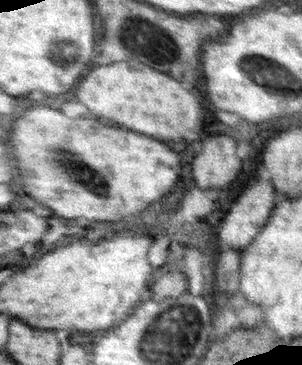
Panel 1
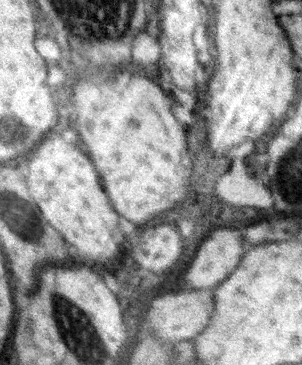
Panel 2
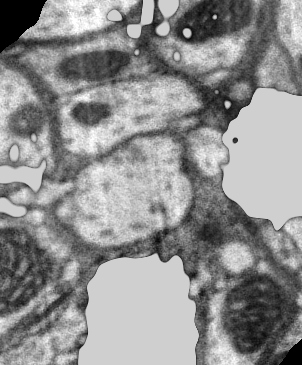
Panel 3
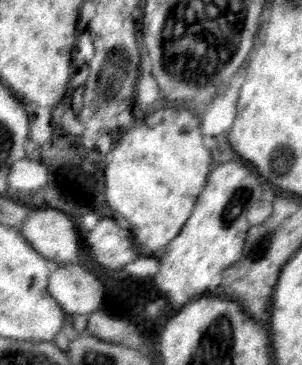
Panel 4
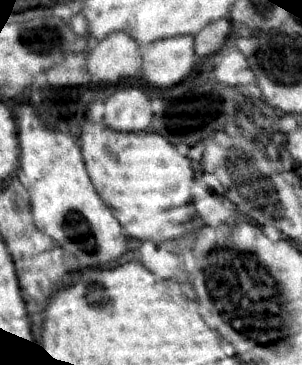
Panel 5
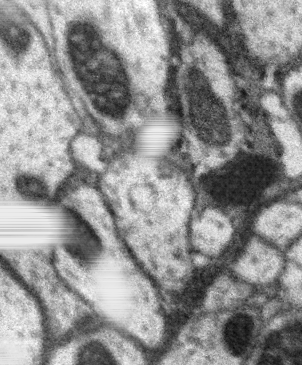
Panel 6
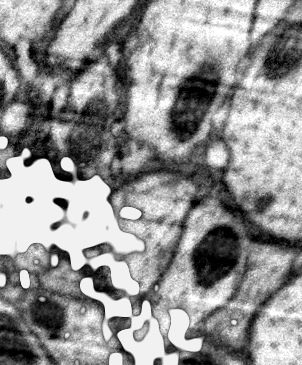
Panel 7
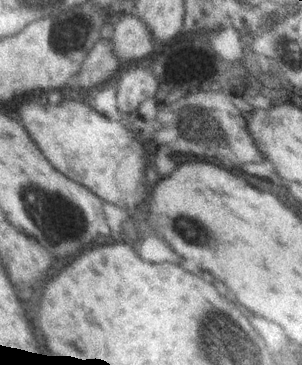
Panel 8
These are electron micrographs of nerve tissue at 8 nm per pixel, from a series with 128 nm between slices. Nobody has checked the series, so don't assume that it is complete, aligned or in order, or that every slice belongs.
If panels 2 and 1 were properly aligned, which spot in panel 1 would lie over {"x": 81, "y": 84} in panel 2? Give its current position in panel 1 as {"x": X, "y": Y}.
{"x": 43, "y": 130}

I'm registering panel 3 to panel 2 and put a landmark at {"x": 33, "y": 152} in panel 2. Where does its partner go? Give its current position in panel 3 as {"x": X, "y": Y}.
{"x": 43, "y": 127}

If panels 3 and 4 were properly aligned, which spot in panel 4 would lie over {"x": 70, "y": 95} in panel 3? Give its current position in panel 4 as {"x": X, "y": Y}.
{"x": 270, "y": 194}

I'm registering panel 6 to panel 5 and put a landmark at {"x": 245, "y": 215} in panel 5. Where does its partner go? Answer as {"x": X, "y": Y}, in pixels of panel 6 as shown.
{"x": 168, "y": 85}

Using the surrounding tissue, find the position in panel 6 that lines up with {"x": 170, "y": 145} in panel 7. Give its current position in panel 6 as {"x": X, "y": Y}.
{"x": 131, "y": 145}

